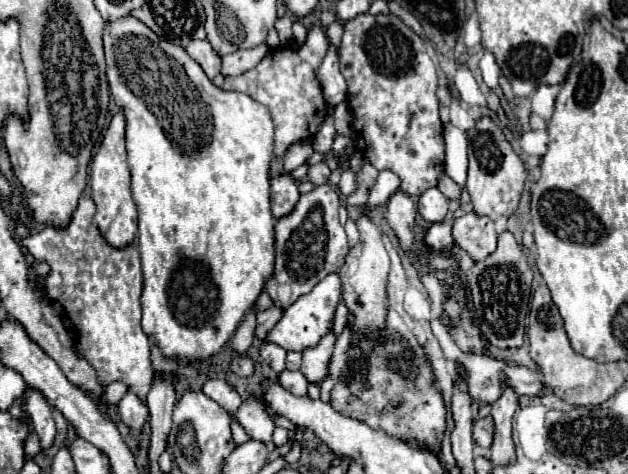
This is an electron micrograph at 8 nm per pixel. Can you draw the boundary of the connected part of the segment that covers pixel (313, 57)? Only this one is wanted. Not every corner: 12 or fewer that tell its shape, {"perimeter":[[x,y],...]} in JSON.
{"perimeter":[[323,27],[225,77],[265,105],[273,153],[315,137],[327,115]]}

